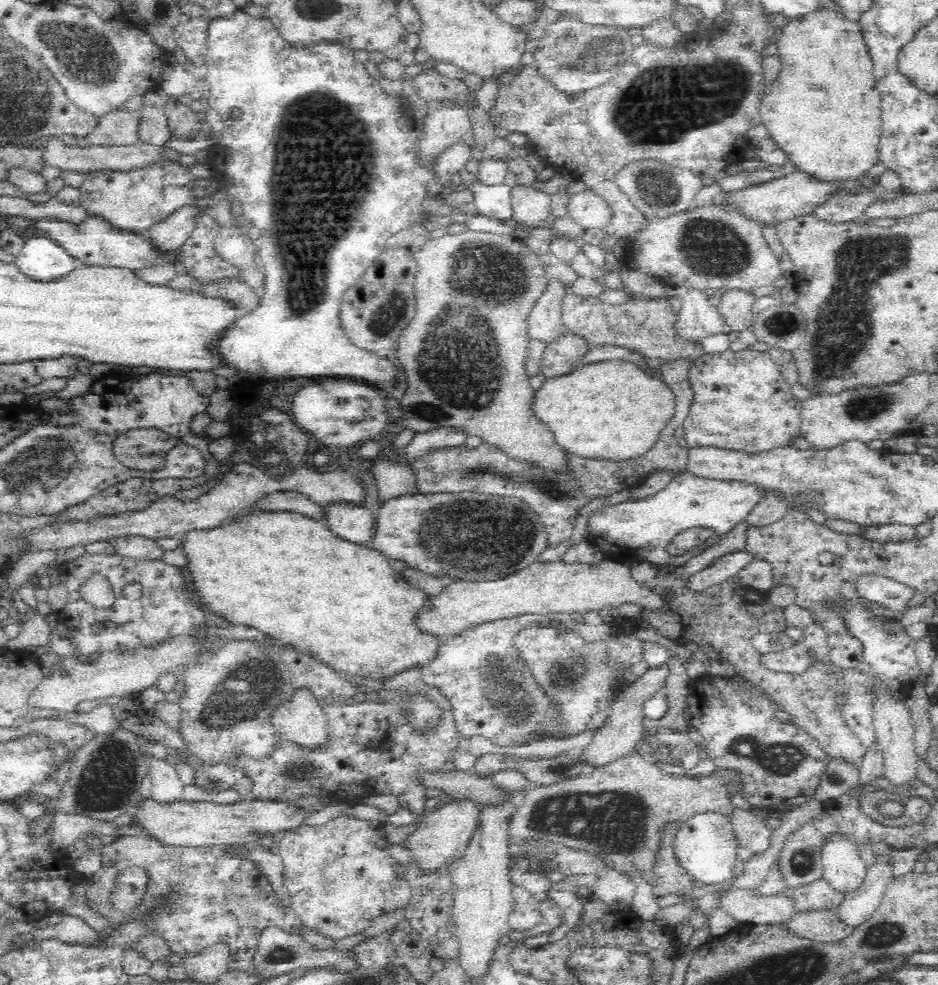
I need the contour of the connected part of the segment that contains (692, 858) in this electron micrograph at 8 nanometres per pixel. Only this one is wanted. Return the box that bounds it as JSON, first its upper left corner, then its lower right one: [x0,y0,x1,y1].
[672,810,738,885]

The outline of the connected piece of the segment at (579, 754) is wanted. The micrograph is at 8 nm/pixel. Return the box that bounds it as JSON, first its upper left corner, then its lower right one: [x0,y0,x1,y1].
[575,664,670,771]

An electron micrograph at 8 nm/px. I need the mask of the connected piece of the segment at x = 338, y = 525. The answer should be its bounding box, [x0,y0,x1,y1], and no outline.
[324,503,377,546]

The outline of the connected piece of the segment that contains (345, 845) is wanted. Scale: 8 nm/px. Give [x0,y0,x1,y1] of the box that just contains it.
[277,815,410,941]

